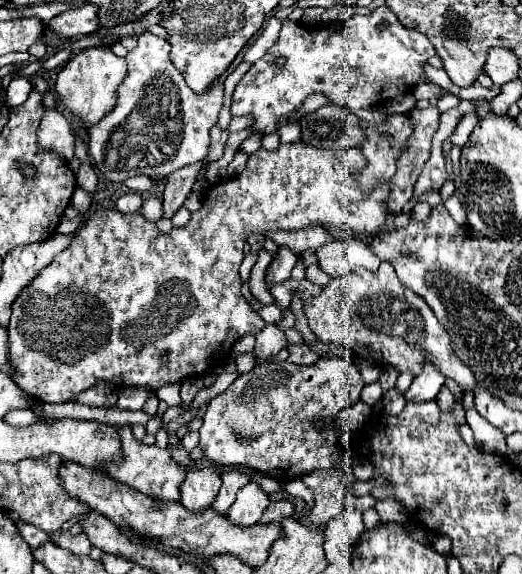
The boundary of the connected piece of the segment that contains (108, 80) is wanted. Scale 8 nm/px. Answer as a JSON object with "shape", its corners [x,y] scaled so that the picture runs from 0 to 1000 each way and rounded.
{"shape":[[[165,84],[134,101],[107,136],[107,164],[119,181],[138,192],[161,216],[184,216],[222,181],[222,153],[241,132],[241,105],[222,98],[211,84]]]}

